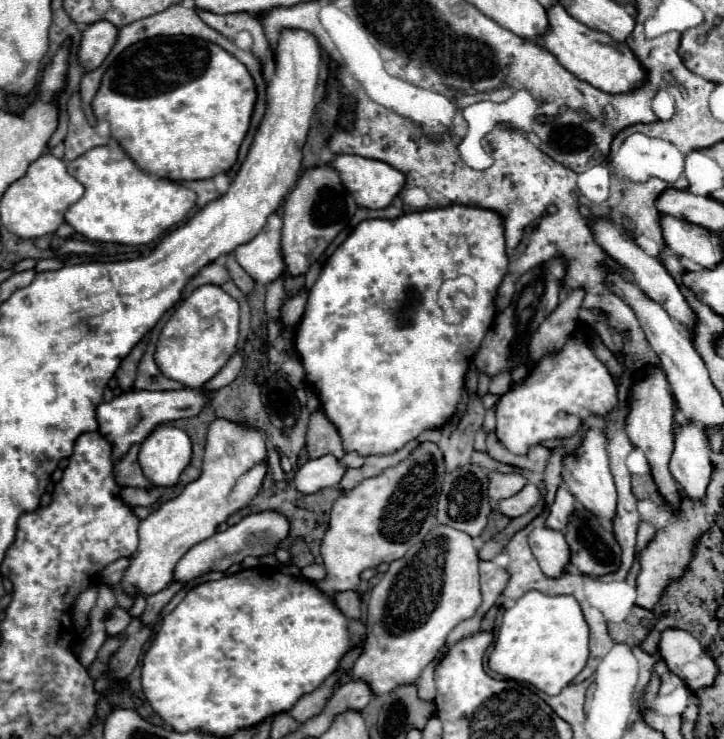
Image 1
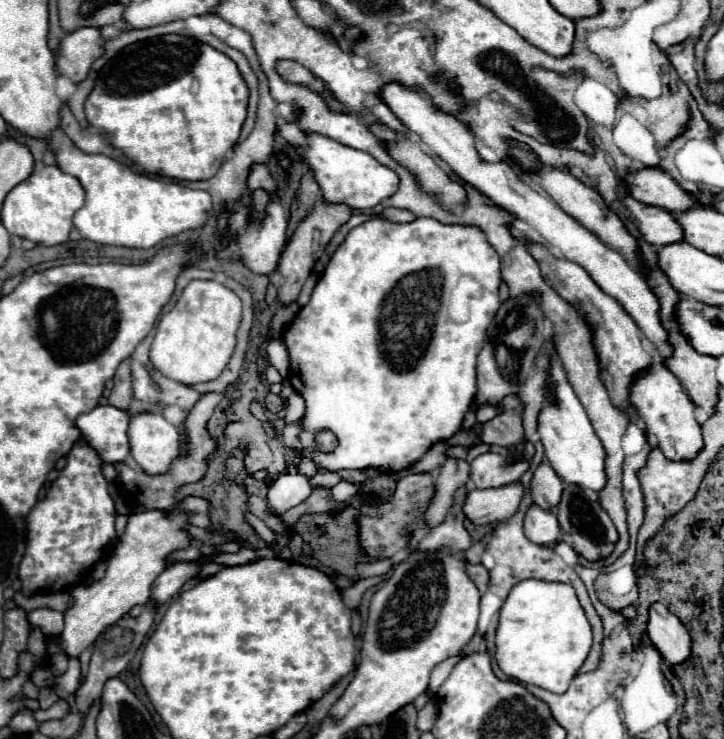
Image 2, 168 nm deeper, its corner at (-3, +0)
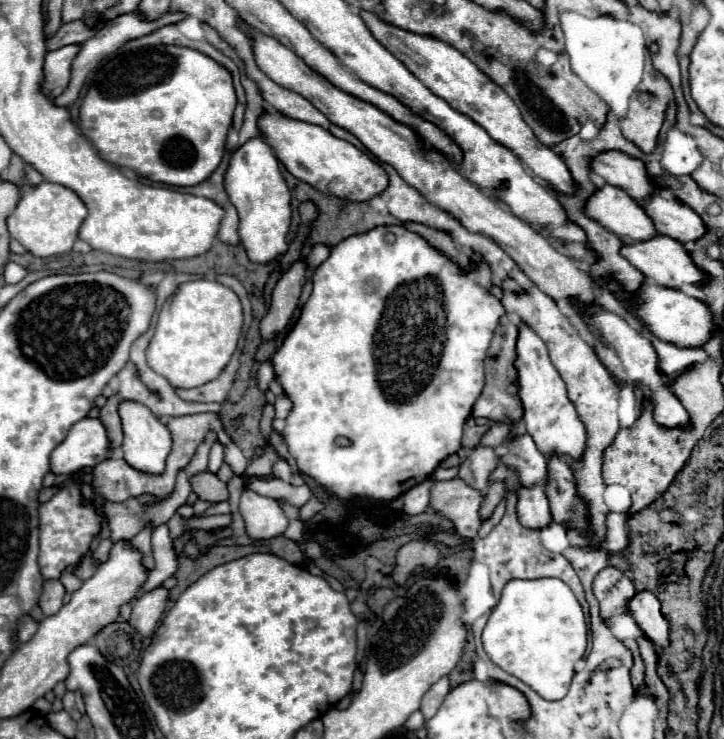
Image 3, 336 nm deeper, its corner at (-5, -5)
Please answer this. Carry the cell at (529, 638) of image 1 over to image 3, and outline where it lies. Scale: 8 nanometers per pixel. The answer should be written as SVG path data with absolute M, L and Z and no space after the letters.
M510 580L488 618L482 642L490 660L504 672L520 678L544 700L562 700L568 694L574 666L586 652L588 626L582 606L562 580Z

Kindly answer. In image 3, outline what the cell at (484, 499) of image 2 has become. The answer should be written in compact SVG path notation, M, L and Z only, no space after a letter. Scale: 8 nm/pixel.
M454 478L448 482L432 482L430 494L432 510L438 510L442 516L450 518L460 536L468 540L478 536L482 526L480 506L484 502L484 496L478 490L470 488L460 478Z

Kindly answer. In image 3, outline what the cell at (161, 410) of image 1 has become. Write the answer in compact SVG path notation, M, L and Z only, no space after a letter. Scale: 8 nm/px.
M98 418L76 422L66 440L52 452L50 470L54 474L74 474L80 468L92 468L112 456L112 442L106 426Z

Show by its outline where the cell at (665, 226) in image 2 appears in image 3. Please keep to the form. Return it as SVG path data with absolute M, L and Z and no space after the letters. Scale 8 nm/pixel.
M610 184L594 192L586 204L586 214L620 238L644 242L658 236L658 230L644 206L624 190Z

